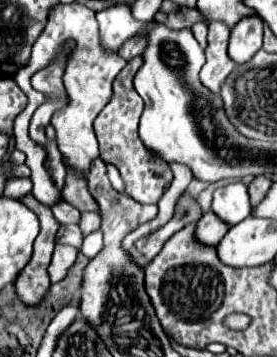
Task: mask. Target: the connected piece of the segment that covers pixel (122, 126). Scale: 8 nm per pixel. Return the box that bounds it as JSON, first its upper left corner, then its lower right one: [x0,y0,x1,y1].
[94,57,172,203]

